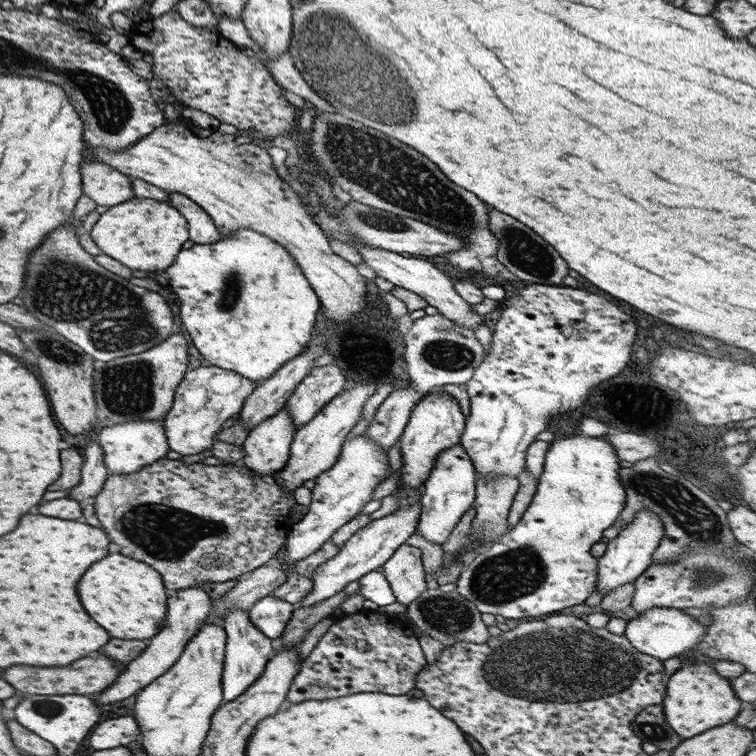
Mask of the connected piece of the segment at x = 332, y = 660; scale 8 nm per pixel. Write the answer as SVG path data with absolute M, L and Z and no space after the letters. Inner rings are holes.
M361 611L335 619L317 645L301 660L299 670L287 690L287 702L325 700L357 692L383 692L399 696L415 686L415 674L426 660L415 634L396 615Z

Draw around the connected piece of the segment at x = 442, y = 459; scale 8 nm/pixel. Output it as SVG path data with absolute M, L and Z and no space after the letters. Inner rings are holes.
M457 444L448 447L435 458L431 472L423 482L423 494L420 496L420 513L415 534L433 544L443 544L461 516L472 508L475 496L477 476L473 464L465 450Z

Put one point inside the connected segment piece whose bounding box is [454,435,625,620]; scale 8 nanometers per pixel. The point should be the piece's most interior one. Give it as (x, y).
(542, 565)

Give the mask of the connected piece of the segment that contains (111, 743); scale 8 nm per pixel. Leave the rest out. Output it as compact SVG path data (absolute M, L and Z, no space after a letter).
M124 715L97 724L87 740L89 748L105 750L116 746L127 746L140 736L139 726L131 715Z

